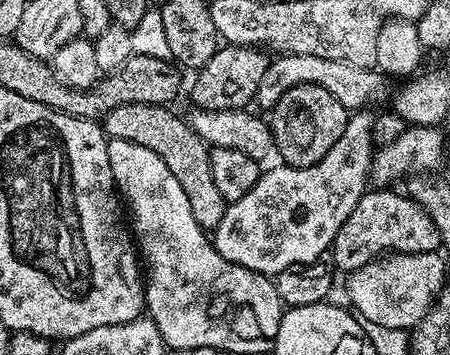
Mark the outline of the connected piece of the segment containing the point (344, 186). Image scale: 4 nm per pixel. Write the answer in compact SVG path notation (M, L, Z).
M365 107L353 112L346 123L346 131L328 154L310 167L294 167L283 163L268 167L261 172L258 183L242 195L242 199L231 202L224 212L222 223L214 231L216 249L230 263L238 263L255 273L275 275L286 271L291 265L319 261L332 248L332 240L338 235L342 223L350 219L350 211L358 207L358 199L369 188L372 171L372 128L376 113Z

